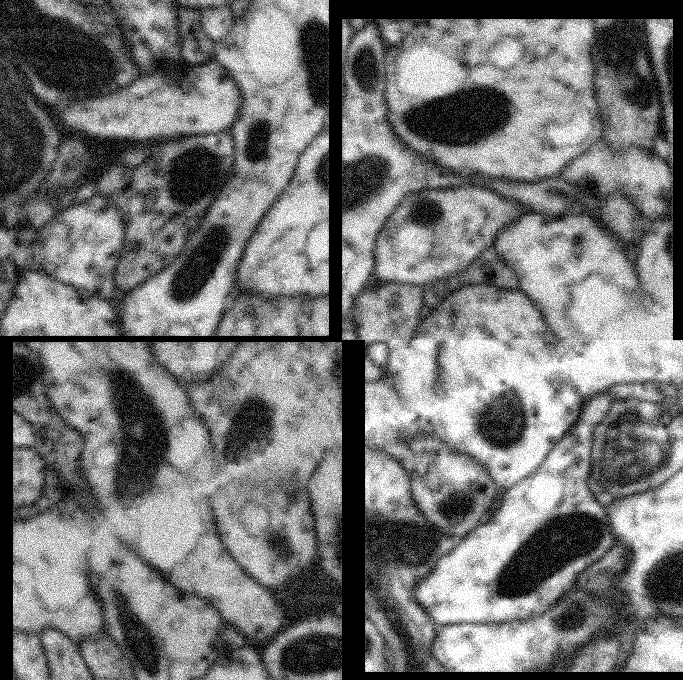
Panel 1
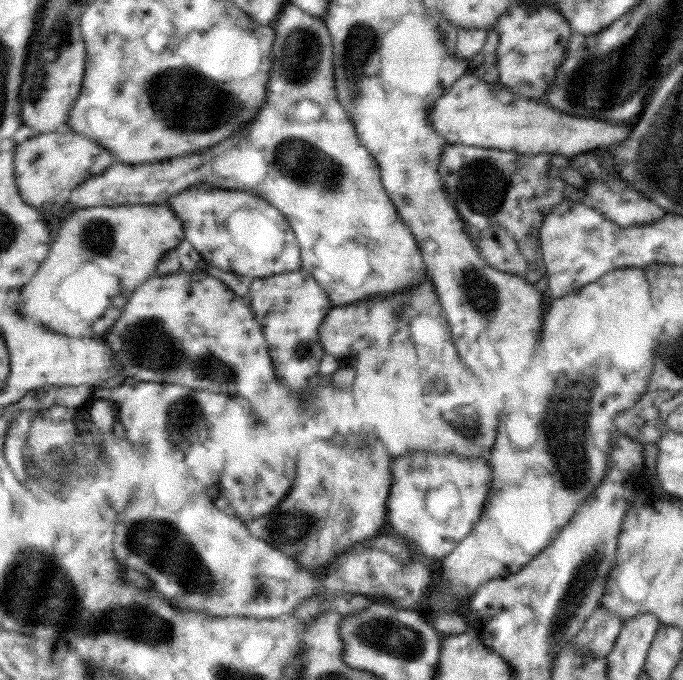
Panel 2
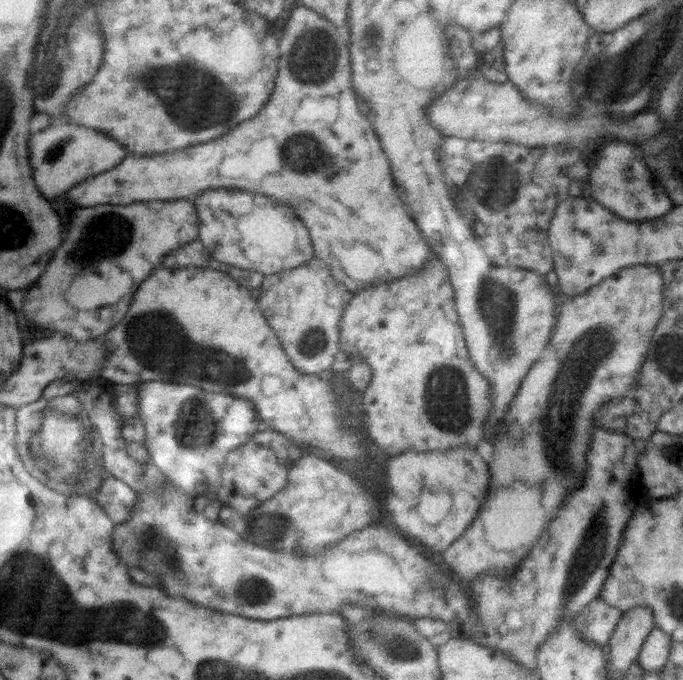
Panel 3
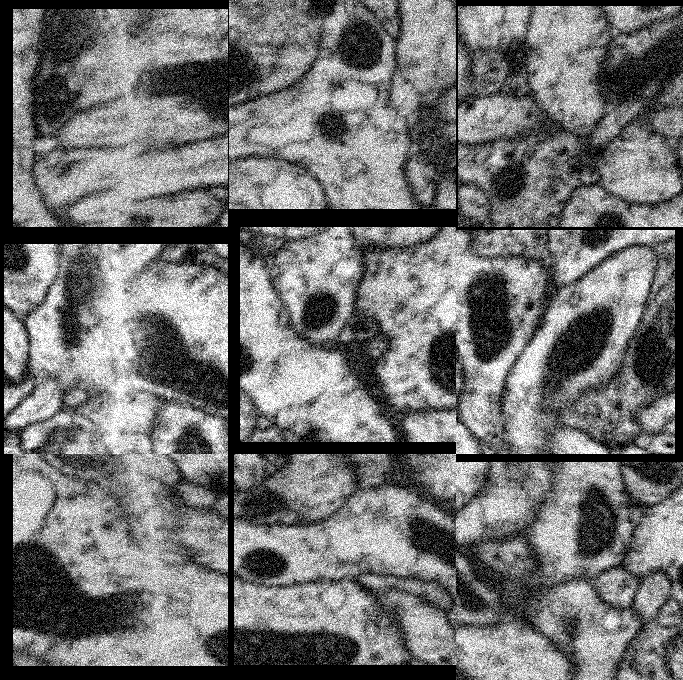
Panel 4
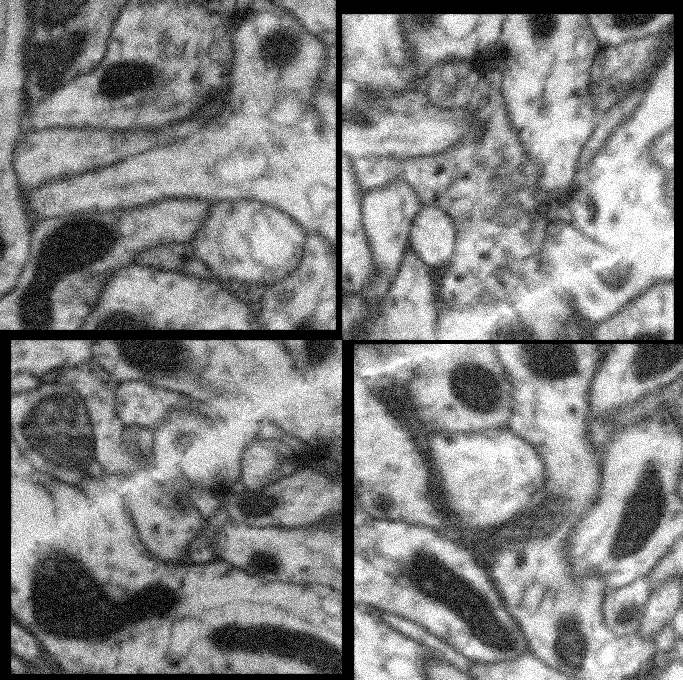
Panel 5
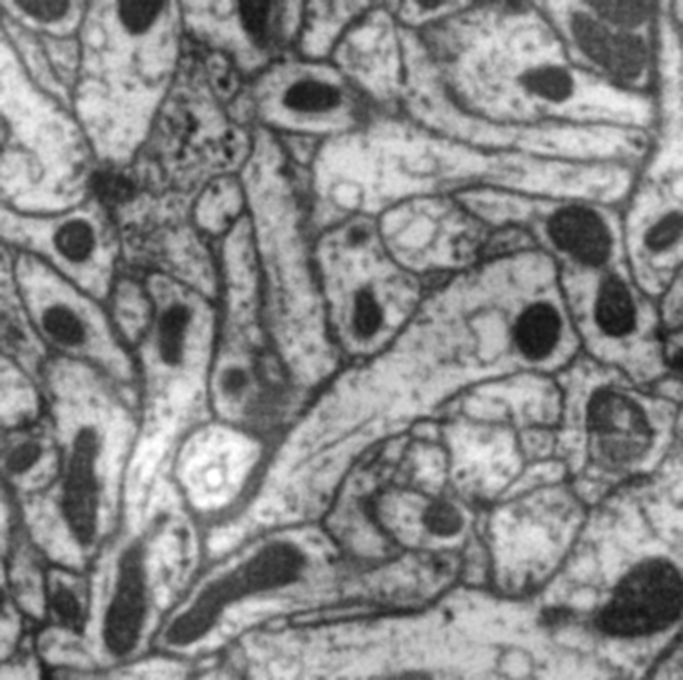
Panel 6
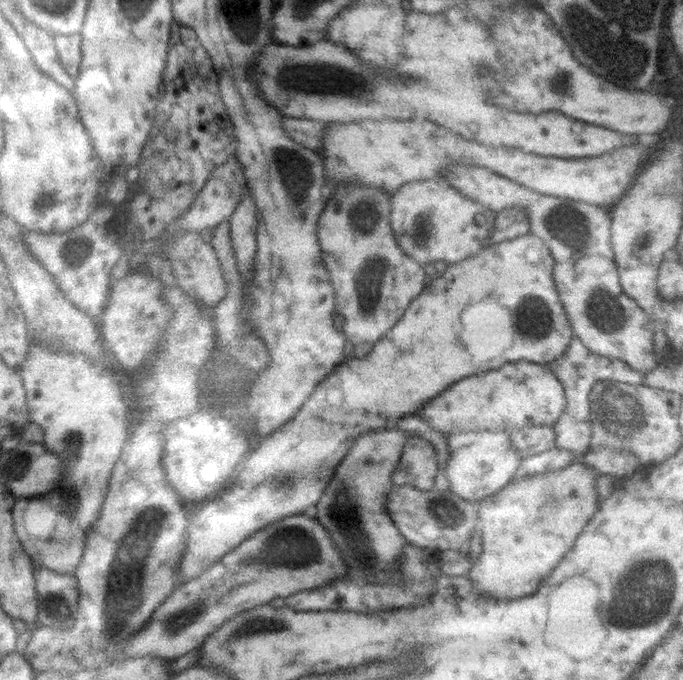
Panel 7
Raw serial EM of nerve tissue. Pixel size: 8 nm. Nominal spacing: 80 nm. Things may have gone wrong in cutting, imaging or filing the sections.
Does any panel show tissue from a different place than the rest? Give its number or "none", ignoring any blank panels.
none

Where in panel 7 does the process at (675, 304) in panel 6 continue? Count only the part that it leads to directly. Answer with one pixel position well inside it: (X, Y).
(674, 281)

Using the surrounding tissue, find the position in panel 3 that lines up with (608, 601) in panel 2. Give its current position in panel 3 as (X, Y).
(598, 604)

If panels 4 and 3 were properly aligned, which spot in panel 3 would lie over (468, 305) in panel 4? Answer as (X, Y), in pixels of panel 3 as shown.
(482, 320)

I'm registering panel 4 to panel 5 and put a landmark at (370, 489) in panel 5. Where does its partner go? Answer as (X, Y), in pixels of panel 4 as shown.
(357, 461)

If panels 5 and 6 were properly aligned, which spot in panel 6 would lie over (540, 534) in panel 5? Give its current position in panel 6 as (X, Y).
(168, 528)

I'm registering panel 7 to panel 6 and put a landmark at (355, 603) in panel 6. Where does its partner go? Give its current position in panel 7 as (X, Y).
(357, 590)

